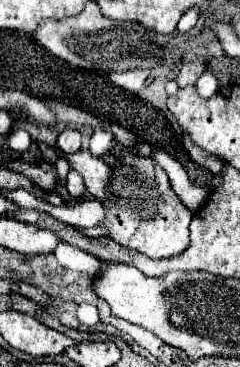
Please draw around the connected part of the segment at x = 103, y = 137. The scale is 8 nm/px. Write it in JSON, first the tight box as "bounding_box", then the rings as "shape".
{"bounding_box":[90,132,116,158],"shape":[[[94,132],[92,140],[90,140],[90,154],[92,154],[94,158],[100,158],[100,156],[104,156],[104,154],[116,156],[112,132]]]}

